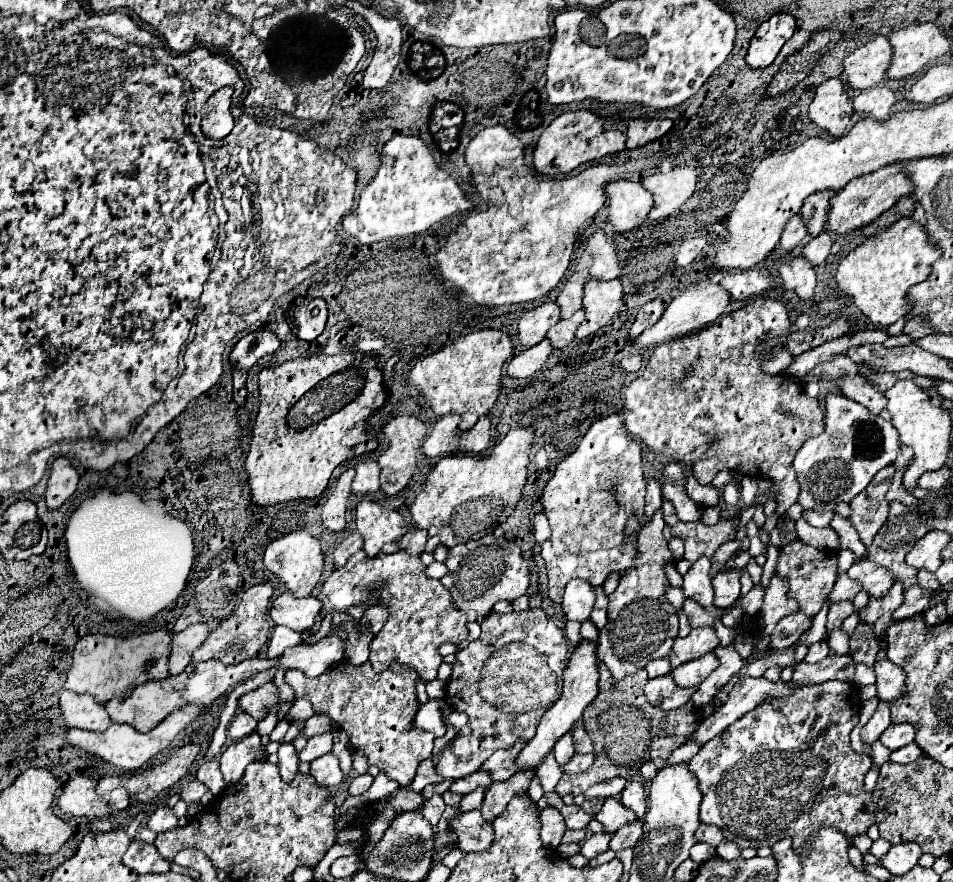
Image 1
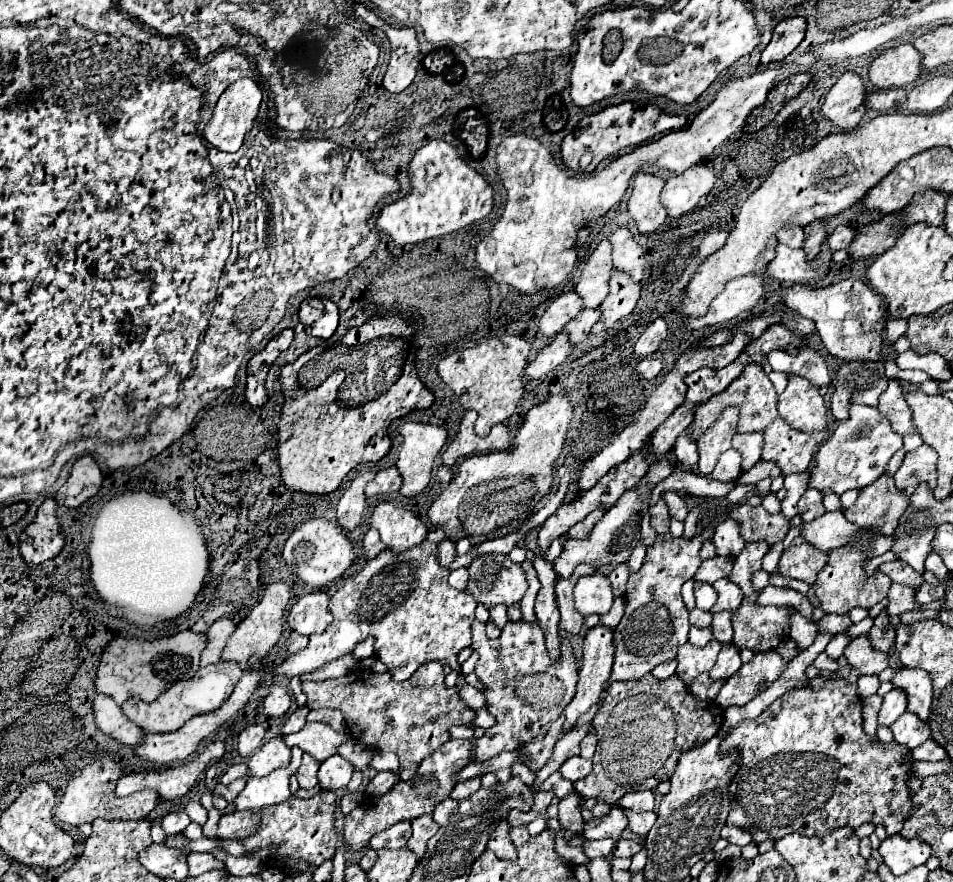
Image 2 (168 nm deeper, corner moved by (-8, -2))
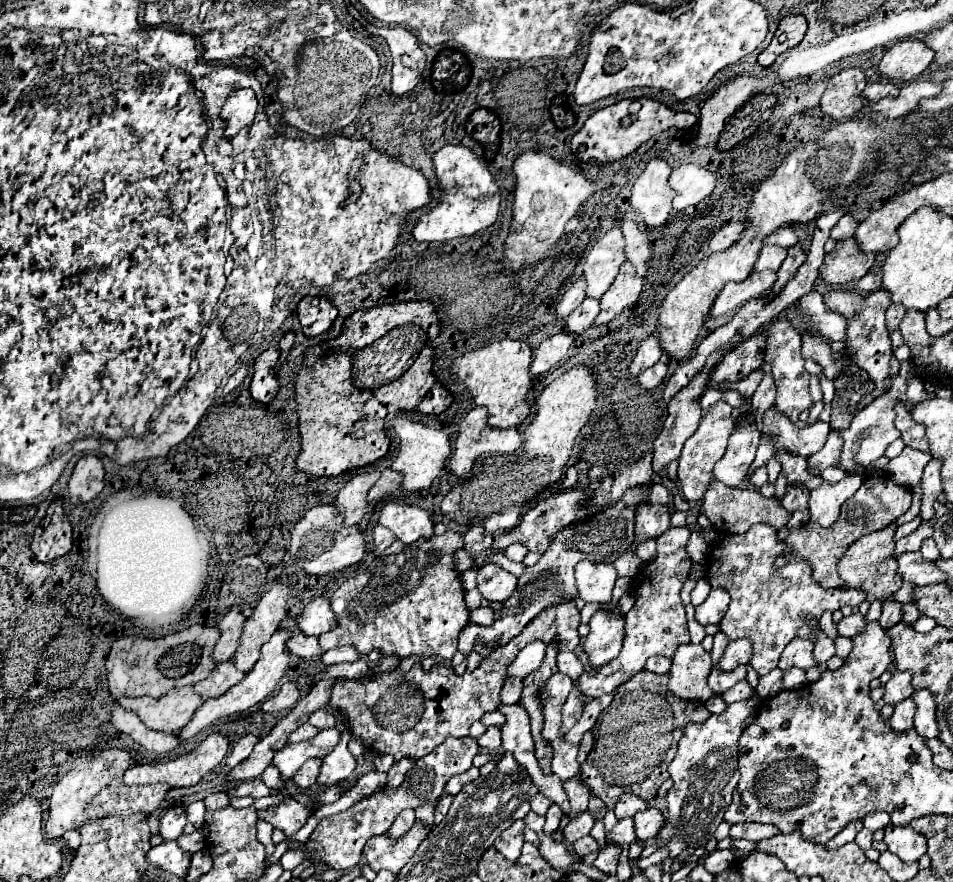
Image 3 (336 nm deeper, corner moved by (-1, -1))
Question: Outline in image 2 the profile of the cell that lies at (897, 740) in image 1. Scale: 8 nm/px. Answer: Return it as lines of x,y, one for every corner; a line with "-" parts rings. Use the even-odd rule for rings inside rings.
903,712
897,722
891,724
891,732
895,736
895,742
907,746
909,750
913,750
915,746
923,744
927,738
931,738
931,730
927,724
923,724
917,714
911,712

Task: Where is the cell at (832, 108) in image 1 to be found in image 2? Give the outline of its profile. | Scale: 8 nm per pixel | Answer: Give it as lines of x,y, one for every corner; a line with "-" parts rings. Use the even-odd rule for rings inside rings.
845,72
829,90
823,104
823,114
843,130
853,130
867,112
865,96
867,90
861,78
855,72

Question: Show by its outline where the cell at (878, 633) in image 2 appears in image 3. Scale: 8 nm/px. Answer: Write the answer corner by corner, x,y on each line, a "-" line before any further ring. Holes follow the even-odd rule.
884,601
884,603
882,603
882,615
880,615
878,623
882,625
884,631
890,629
892,625
900,623
900,617
902,617
902,613
900,613
900,603
896,603
896,601

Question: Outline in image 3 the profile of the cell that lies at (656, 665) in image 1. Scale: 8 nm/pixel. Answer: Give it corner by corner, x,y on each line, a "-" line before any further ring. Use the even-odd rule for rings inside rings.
652,657
648,663
646,663
646,669
648,671
652,671
652,673
658,673
658,675
662,675
662,673
668,673
670,671
670,659
664,659
664,657

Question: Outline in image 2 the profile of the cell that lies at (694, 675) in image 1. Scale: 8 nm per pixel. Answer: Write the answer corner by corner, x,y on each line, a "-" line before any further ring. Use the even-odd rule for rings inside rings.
725,644
719,652
717,664
711,670
711,678
729,678
731,674
735,674
741,666
741,656
739,656
739,648
735,644

